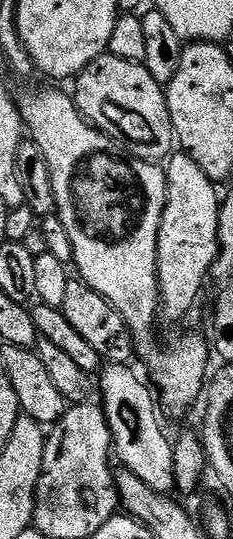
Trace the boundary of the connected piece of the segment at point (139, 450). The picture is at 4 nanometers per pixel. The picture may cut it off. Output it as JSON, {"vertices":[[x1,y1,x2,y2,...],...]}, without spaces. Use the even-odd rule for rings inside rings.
{"vertices":[[108,364,101,369,98,375,98,402,104,411,112,433,112,448,123,469,138,476,138,480,142,480,142,484,150,484,150,488,154,488,154,492,171,495,176,490,174,452,172,451,174,442,171,437,168,439,164,435,164,430,160,427,161,415,158,413,158,402,154,397,153,387,145,379,144,383,132,369,131,365,114,366]]}

